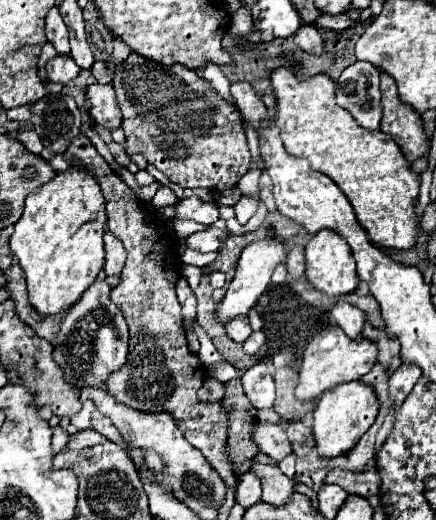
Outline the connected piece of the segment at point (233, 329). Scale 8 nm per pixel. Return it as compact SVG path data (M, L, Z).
M237 316L231 322L225 324L225 332L233 342L245 342L251 334L251 326L249 326L249 318L247 316Z

